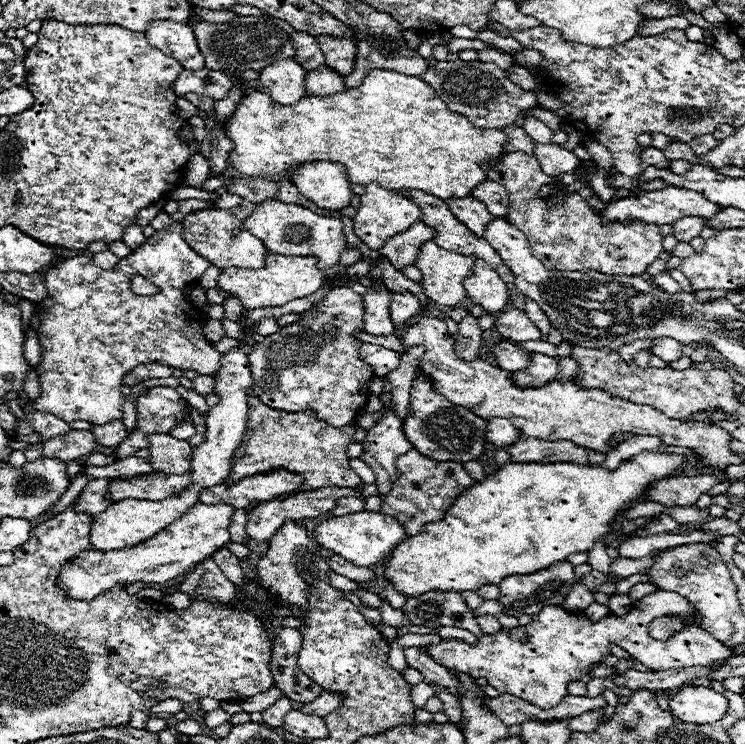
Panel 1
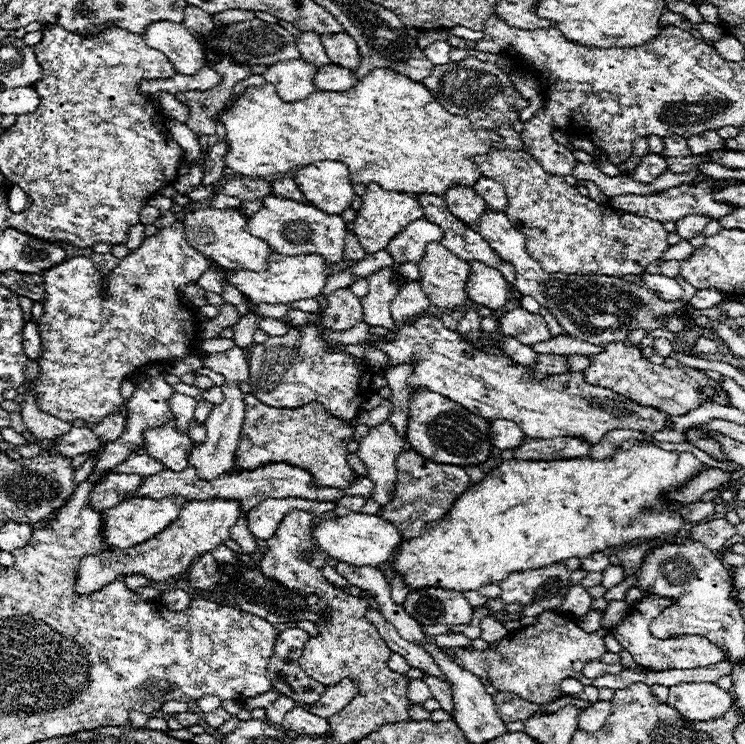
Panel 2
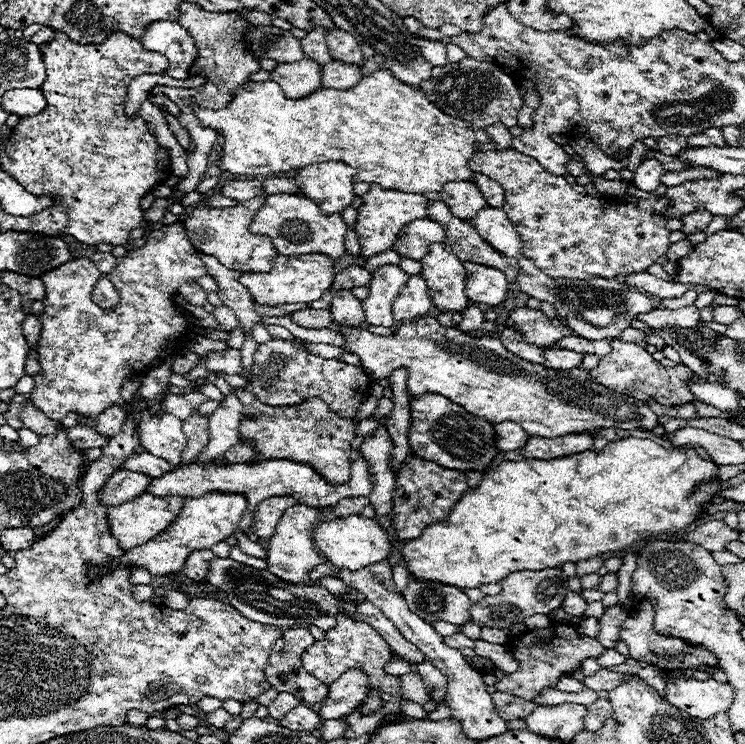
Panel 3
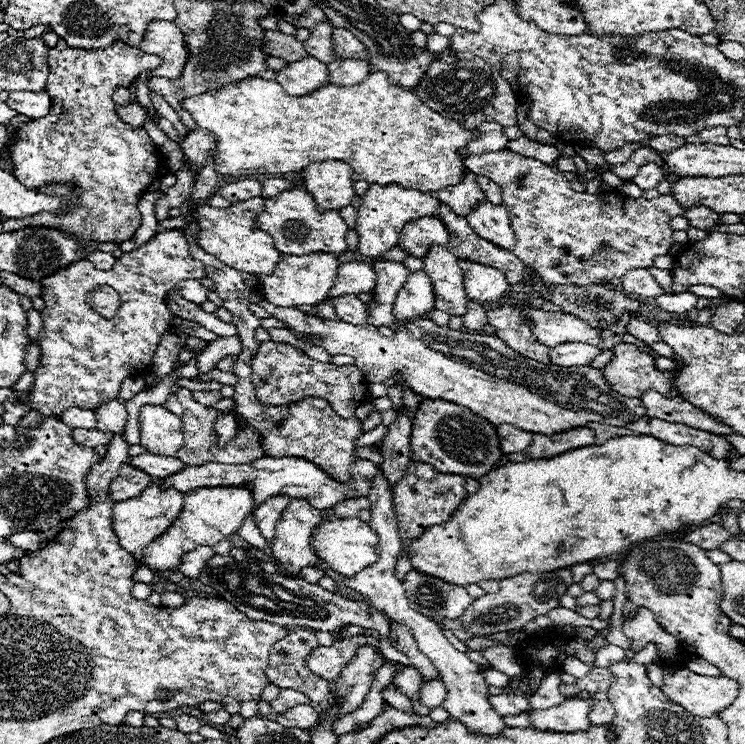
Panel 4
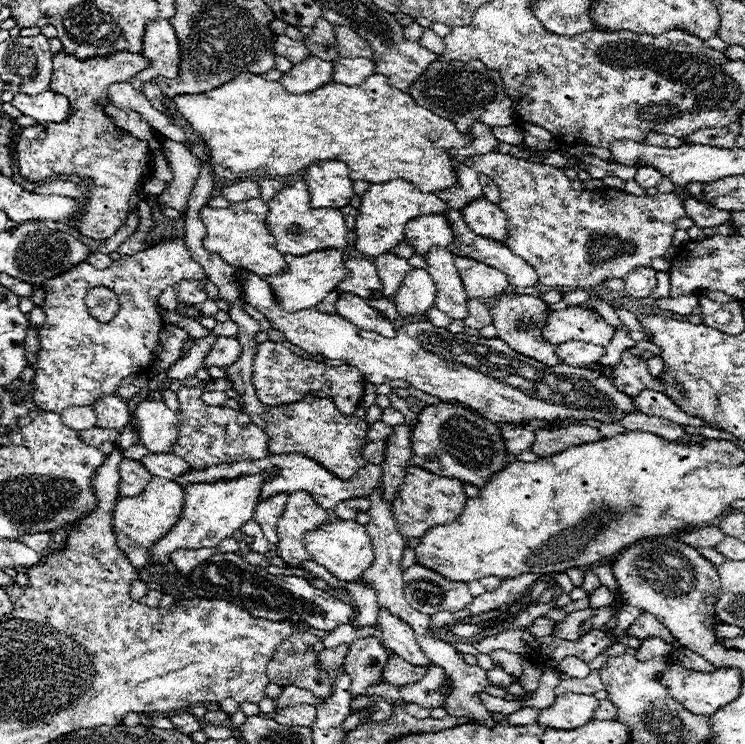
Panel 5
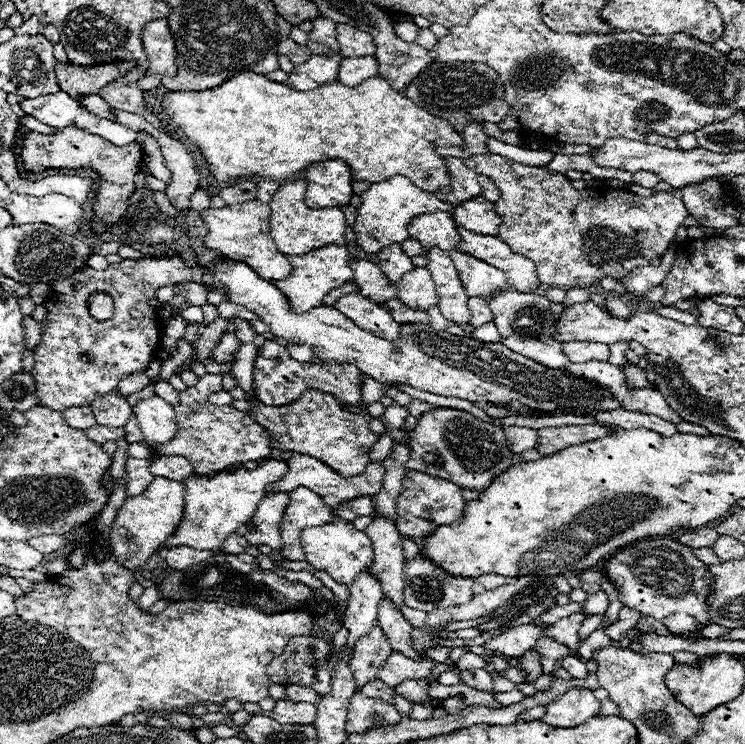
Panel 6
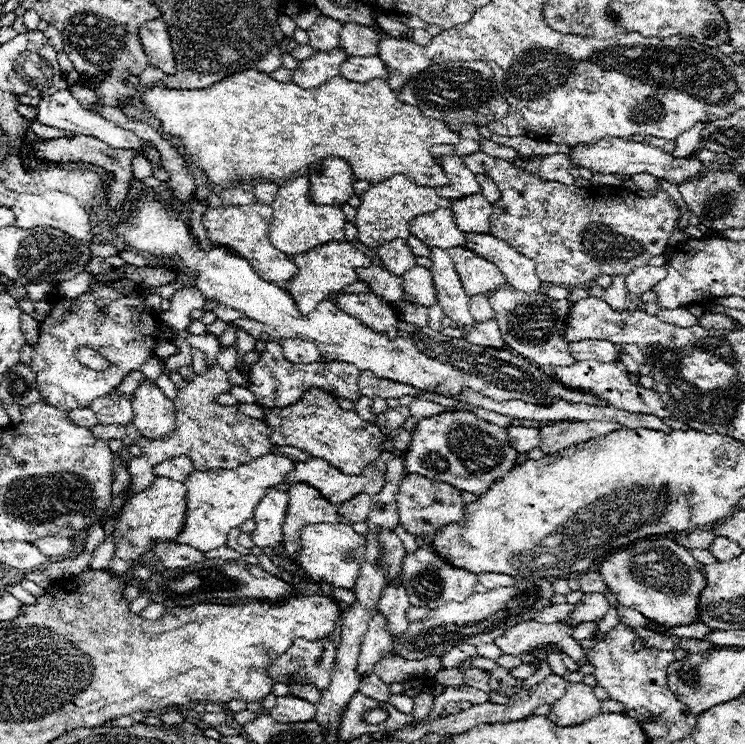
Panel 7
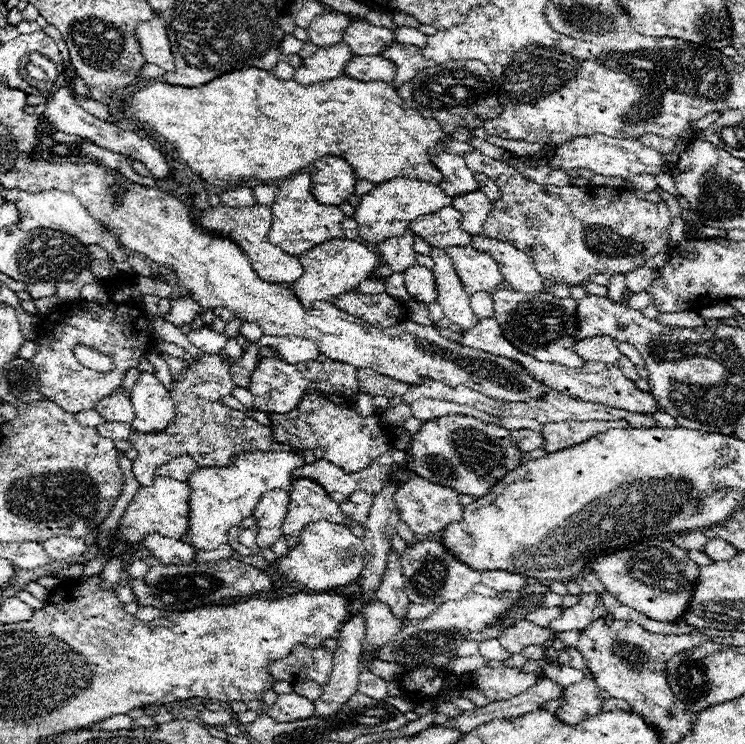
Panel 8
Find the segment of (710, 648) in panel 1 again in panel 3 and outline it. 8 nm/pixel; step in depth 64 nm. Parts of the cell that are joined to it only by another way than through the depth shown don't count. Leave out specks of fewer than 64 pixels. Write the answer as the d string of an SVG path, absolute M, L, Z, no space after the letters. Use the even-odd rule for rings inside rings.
M640 602L638 608L634 610L634 614L628 616L620 626L618 636L628 646L630 656L634 660L652 664L652 666L656 666L660 670L688 670L688 668L698 668L702 664L708 664L708 666L718 664L718 658L700 644L690 644L690 642L686 642L682 638L670 638L670 636L656 634L652 622L654 622L654 606L650 606L650 602ZM550 620L550 624L546 628L530 630L526 634L522 634L518 640L514 640L510 644L510 652L512 652L514 660L518 662L518 670L514 674L502 672L500 668L496 668L496 664L492 660L482 658L482 656L468 658L468 664L476 666L476 670L480 670L480 674L494 674L496 690L504 690L508 694L520 694L520 698L534 700L544 688L554 688L564 674L572 674L578 666L582 666L582 662L586 658L598 658L604 652L604 648L600 646L598 638L580 636L574 626Z

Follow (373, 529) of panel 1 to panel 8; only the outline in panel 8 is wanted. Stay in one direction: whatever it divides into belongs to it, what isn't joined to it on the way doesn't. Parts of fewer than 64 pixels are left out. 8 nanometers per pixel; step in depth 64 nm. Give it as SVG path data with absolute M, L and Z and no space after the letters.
M320 520L304 526L298 546L290 548L288 554L278 560L278 574L316 592L342 588L360 578L360 572L364 568L364 554L366 552L362 540L356 538L348 526Z

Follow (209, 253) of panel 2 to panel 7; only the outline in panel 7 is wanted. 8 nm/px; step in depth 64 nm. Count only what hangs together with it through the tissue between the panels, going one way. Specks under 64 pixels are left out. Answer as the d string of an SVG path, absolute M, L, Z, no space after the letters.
M252 202L246 206L224 206L224 208L208 208L202 216L202 224L208 230L208 240L214 246L224 246L232 250L234 254L242 256L244 260L250 262L250 266L256 270L256 274L262 280L268 282L286 282L296 276L298 268L296 264L288 258L288 254L276 250L270 242L268 228L272 222L272 208L260 202Z

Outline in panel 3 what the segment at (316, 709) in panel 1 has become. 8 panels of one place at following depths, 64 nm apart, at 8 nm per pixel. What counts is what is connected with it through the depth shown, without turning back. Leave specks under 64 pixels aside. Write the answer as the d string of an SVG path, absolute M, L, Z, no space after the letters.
M348 670L328 686L328 694L318 714L324 720L340 718L352 712L352 708L364 698L366 698L366 676L360 670Z

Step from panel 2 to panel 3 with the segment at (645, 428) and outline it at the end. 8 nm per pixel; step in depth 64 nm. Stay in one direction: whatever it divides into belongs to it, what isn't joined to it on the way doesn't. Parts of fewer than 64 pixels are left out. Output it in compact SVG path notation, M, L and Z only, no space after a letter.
M430 316L400 324L392 336L374 336L368 330L346 326L332 328L346 336L344 348L362 360L362 368L372 380L388 378L392 370L406 368L408 390L414 396L424 392L442 394L492 424L514 420L528 436L556 438L576 432L596 436L598 428L652 430L660 422L648 404L592 382L588 370L558 372L542 364L530 364L508 352L496 338L474 338L458 328L444 328Z

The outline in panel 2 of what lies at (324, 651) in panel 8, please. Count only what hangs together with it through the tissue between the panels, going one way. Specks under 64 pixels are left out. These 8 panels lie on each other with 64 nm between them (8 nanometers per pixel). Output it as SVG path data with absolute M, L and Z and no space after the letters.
M286 628L284 632L280 632L268 664L268 678L274 690L288 694L288 698L296 698L296 702L302 704L314 704L326 688L320 682L312 680L298 664L306 642L308 632L300 628Z

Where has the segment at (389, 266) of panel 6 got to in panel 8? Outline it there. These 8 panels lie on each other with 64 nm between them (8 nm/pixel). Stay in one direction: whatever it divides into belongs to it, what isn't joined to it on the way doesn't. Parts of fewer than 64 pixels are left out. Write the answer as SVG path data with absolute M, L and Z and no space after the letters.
M406 232L404 236L388 238L378 244L378 254L390 266L392 272L404 272L416 264L416 252L412 248L414 232Z

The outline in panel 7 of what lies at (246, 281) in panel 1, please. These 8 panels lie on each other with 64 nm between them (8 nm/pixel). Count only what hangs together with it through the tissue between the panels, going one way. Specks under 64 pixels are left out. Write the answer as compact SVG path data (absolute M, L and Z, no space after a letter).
M328 242L328 244L316 246L314 250L308 250L306 254L290 256L290 258L296 262L296 266L300 270L298 270L296 278L292 278L284 284L284 290L294 298L296 306L302 314L308 314L310 310L314 310L322 300L326 300L326 296L330 292L338 292L346 284L354 284L358 280L358 274L356 274L358 266L370 266L372 264L368 256L358 252L348 242Z

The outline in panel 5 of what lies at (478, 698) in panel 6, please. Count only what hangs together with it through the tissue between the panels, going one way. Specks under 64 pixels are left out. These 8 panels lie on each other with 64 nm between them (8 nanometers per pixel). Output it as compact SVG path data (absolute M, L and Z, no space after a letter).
M482 692L482 702L486 704L488 710L498 712L498 714L514 714L514 712L522 710L522 706L524 706L520 700L504 700L504 698L490 696L486 692Z

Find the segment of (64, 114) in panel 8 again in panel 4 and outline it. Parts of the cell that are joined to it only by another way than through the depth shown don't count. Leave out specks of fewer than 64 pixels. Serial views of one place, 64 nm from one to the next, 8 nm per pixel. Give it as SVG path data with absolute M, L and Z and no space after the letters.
M18 90L18 92L8 92L6 100L8 108L16 110L18 114L24 114L28 118L42 118L50 112L50 96L44 92L28 92L28 90Z

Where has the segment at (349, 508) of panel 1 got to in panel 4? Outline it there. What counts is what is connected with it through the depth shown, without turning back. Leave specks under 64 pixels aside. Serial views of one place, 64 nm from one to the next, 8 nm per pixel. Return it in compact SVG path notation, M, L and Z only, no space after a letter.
M348 498L348 500L342 500L340 504L336 504L334 512L338 518L352 518L352 516L358 516L358 512L364 508L370 508L368 498Z

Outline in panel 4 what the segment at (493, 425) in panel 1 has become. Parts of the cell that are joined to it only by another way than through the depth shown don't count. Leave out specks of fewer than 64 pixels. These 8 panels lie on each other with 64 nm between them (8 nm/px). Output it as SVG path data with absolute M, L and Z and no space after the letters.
M500 424L498 426L498 438L500 438L500 448L502 448L504 454L524 452L532 442L530 432L522 430L522 428L516 428L512 424Z

